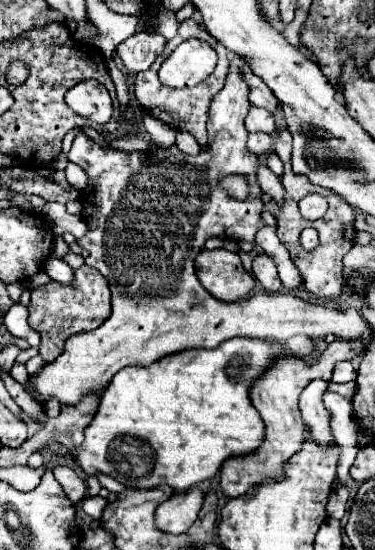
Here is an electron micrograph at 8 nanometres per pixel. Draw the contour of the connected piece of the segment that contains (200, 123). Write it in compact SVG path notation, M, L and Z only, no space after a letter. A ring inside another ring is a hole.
M186 19L186 21L180 23L178 35L176 35L172 41L166 43L164 53L152 63L152 67L146 69L146 71L136 73L136 81L134 81L134 95L136 95L136 101L142 105L142 111L146 111L146 113L150 113L152 117L156 117L156 119L168 123L168 125L170 125L172 129L176 129L176 131L188 131L188 133L192 133L192 135L198 139L198 143L204 147L204 145L206 145L206 139L208 139L208 137L206 137L208 105L210 105L212 97L224 87L224 79L226 79L226 73L228 73L228 65L230 65L230 61L228 61L228 51L224 49L224 45L216 43L216 39L214 39L212 35L208 35L206 31L202 31L192 19ZM192 37L194 37L194 39L206 41L206 43L216 51L216 55L218 55L216 69L212 71L212 75L208 75L208 77L206 77L200 85L196 85L196 87L188 87L188 89L168 89L168 87L162 85L160 79L158 79L160 65L164 63L164 59L166 59L182 41L192 39Z

